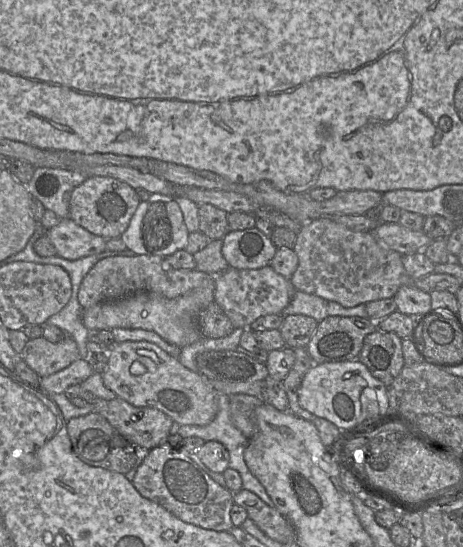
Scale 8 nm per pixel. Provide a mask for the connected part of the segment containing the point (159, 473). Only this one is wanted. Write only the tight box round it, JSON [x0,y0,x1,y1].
[132,446,233,531]

